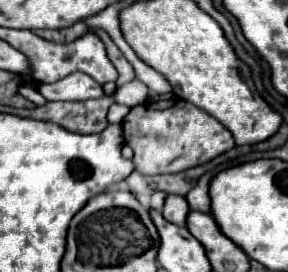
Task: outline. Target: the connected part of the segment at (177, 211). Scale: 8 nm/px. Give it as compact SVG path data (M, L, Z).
M170 194L164 202L164 212L162 216L172 222L172 224L178 224L178 226L184 226L186 224L186 218L188 218L188 212L190 212L190 206L186 202L186 198L182 196L174 196Z

